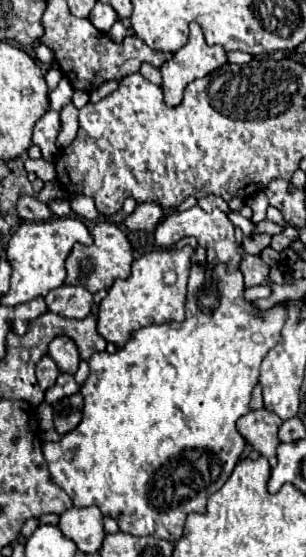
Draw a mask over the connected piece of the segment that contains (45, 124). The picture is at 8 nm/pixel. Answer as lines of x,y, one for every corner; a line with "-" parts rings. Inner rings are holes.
48,109
41,119
36,122
36,126
34,126
32,142
42,148
42,156
48,162
54,162
56,152
58,152
56,146
54,146
58,130
60,130
60,114
52,109

